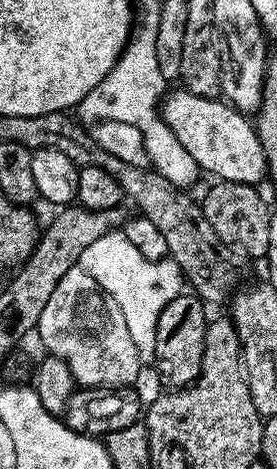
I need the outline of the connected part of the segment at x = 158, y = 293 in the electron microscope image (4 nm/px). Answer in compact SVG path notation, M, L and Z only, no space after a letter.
M114 232L99 236L95 244L87 244L79 265L91 276L95 276L95 280L111 295L115 304L123 308L123 320L127 320L131 340L135 340L138 352L143 356L152 355L155 348L155 328L159 324L159 312L163 312L163 308L171 300L175 300L175 296L183 293L183 275L176 262L168 256L157 261L148 259L143 256L142 252L139 252L138 248L135 248L135 245L131 244L131 241L125 238L124 233Z

